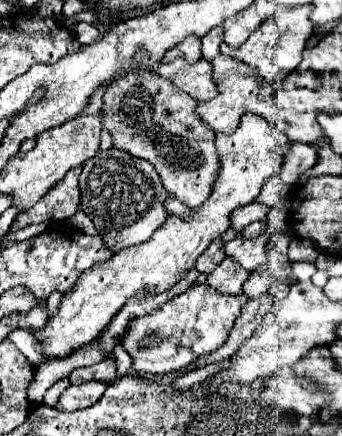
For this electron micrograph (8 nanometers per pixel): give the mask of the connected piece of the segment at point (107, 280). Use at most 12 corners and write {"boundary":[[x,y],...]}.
{"boundary":[[250,113],[186,219],[82,273],[30,331],[44,359],[92,343],[136,291],[194,267],[280,171],[288,139]]}

